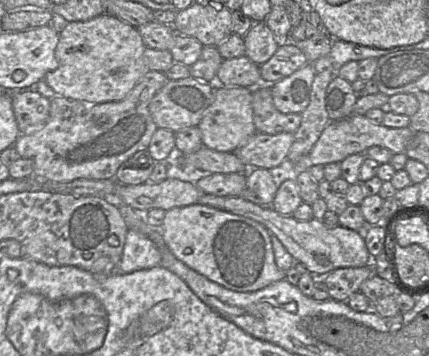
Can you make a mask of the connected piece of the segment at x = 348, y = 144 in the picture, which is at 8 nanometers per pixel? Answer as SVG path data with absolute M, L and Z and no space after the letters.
M352 113L337 121L330 121L311 151L297 163L290 163L286 158L279 169L279 181L280 175L281 177L294 177L295 179L298 174L307 171L311 166L341 163L350 155L365 154L365 152L373 146L385 147L394 154L403 153L413 133L410 126L404 128L390 128L382 124L374 124L363 115Z

